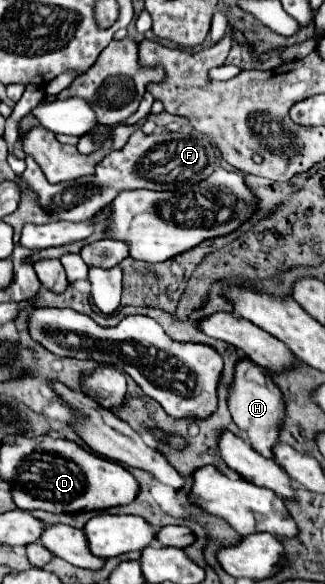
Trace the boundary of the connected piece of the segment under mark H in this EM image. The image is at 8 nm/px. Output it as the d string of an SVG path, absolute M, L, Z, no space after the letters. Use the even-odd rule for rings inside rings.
M239 361L235 365L233 381L229 385L229 411L239 429L245 429L249 435L249 441L255 451L259 451L263 457L273 457L271 447L277 443L279 425L283 421L283 397L279 387L271 381L269 373L259 367L253 361Z

